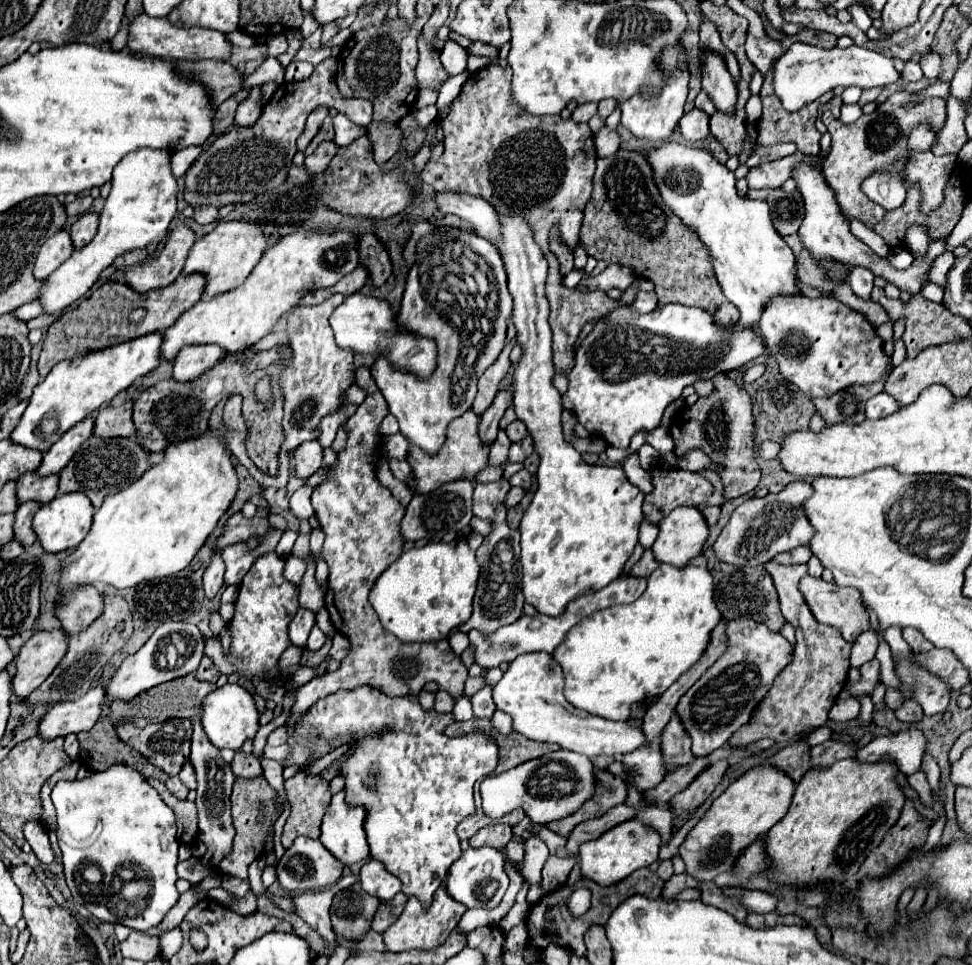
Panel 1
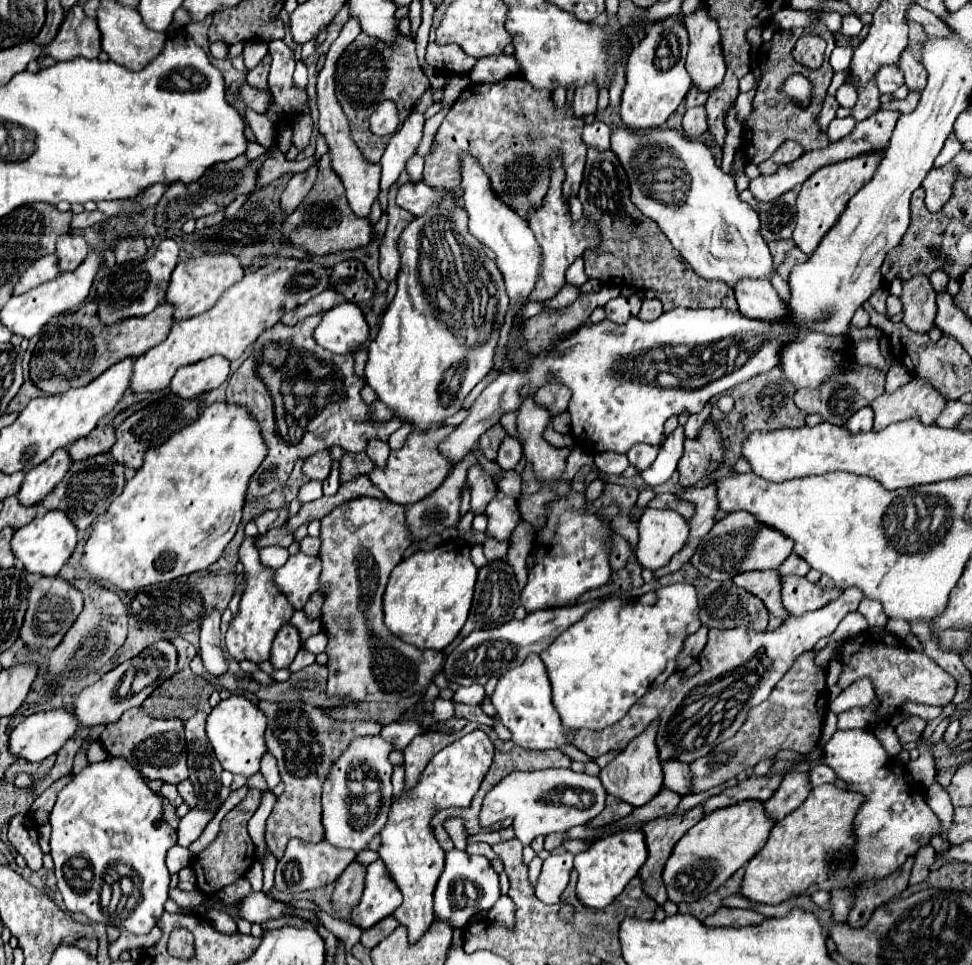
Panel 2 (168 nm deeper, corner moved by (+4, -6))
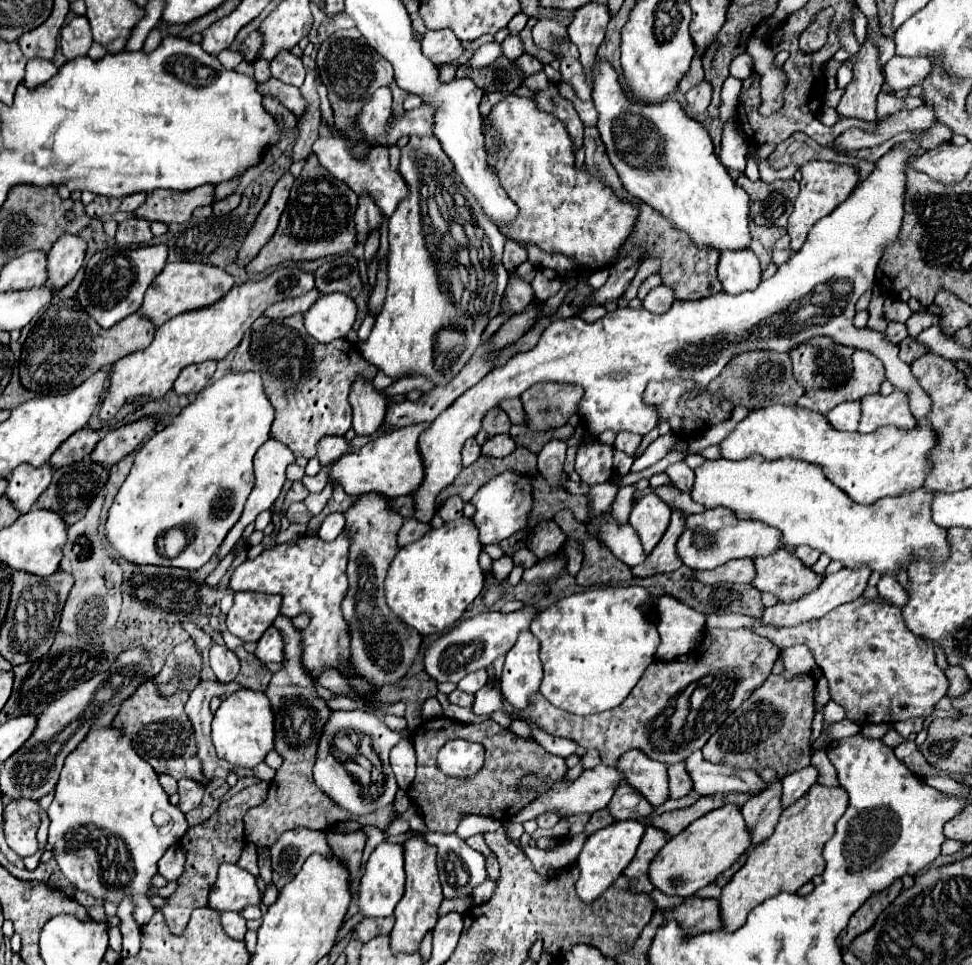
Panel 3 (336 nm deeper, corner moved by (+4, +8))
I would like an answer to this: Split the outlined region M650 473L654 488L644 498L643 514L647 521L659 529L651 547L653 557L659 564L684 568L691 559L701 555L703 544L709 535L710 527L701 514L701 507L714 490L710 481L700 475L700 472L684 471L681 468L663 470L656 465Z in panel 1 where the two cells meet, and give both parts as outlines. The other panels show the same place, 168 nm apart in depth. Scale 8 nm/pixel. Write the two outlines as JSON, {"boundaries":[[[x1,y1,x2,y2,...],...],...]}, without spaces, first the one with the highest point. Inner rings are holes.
{"boundaries":[[[656,465,650,473,654,488,644,498,643,514,655,526,676,507,703,507,714,491,700,472,663,470]],[[696,506,676,507,656,527,659,533,651,547,655,561,680,568,701,555,710,528]]]}

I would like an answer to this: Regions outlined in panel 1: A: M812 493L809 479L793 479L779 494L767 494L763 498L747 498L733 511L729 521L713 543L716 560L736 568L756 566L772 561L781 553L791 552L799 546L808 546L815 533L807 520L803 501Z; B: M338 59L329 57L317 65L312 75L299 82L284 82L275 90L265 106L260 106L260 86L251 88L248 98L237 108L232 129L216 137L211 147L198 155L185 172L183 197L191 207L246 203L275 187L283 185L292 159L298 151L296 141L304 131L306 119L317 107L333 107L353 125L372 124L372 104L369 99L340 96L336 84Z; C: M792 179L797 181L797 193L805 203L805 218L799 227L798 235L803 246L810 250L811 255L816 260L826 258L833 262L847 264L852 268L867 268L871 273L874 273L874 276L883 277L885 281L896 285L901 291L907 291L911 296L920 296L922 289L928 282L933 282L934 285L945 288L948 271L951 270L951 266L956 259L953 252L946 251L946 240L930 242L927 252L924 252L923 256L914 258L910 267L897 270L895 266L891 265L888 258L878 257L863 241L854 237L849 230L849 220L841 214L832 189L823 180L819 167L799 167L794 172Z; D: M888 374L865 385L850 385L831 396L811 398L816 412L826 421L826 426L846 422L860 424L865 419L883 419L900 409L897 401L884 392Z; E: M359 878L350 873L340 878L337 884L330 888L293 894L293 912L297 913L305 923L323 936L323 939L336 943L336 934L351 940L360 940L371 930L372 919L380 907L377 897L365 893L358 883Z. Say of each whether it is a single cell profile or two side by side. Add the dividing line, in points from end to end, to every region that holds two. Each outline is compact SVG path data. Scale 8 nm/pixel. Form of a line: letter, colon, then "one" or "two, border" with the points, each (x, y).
A: one
B: two, border (262, 106), (258, 119), (252, 125), (241, 126), (235, 124)
C: two, border (946, 251), (931, 265), (927, 273), (928, 281)
D: two, border (883, 392), (874, 394), (864, 403), (863, 414), (866, 418)
E: two, border (357, 882), (340, 889), (331, 899), (329, 920), (336, 933)

